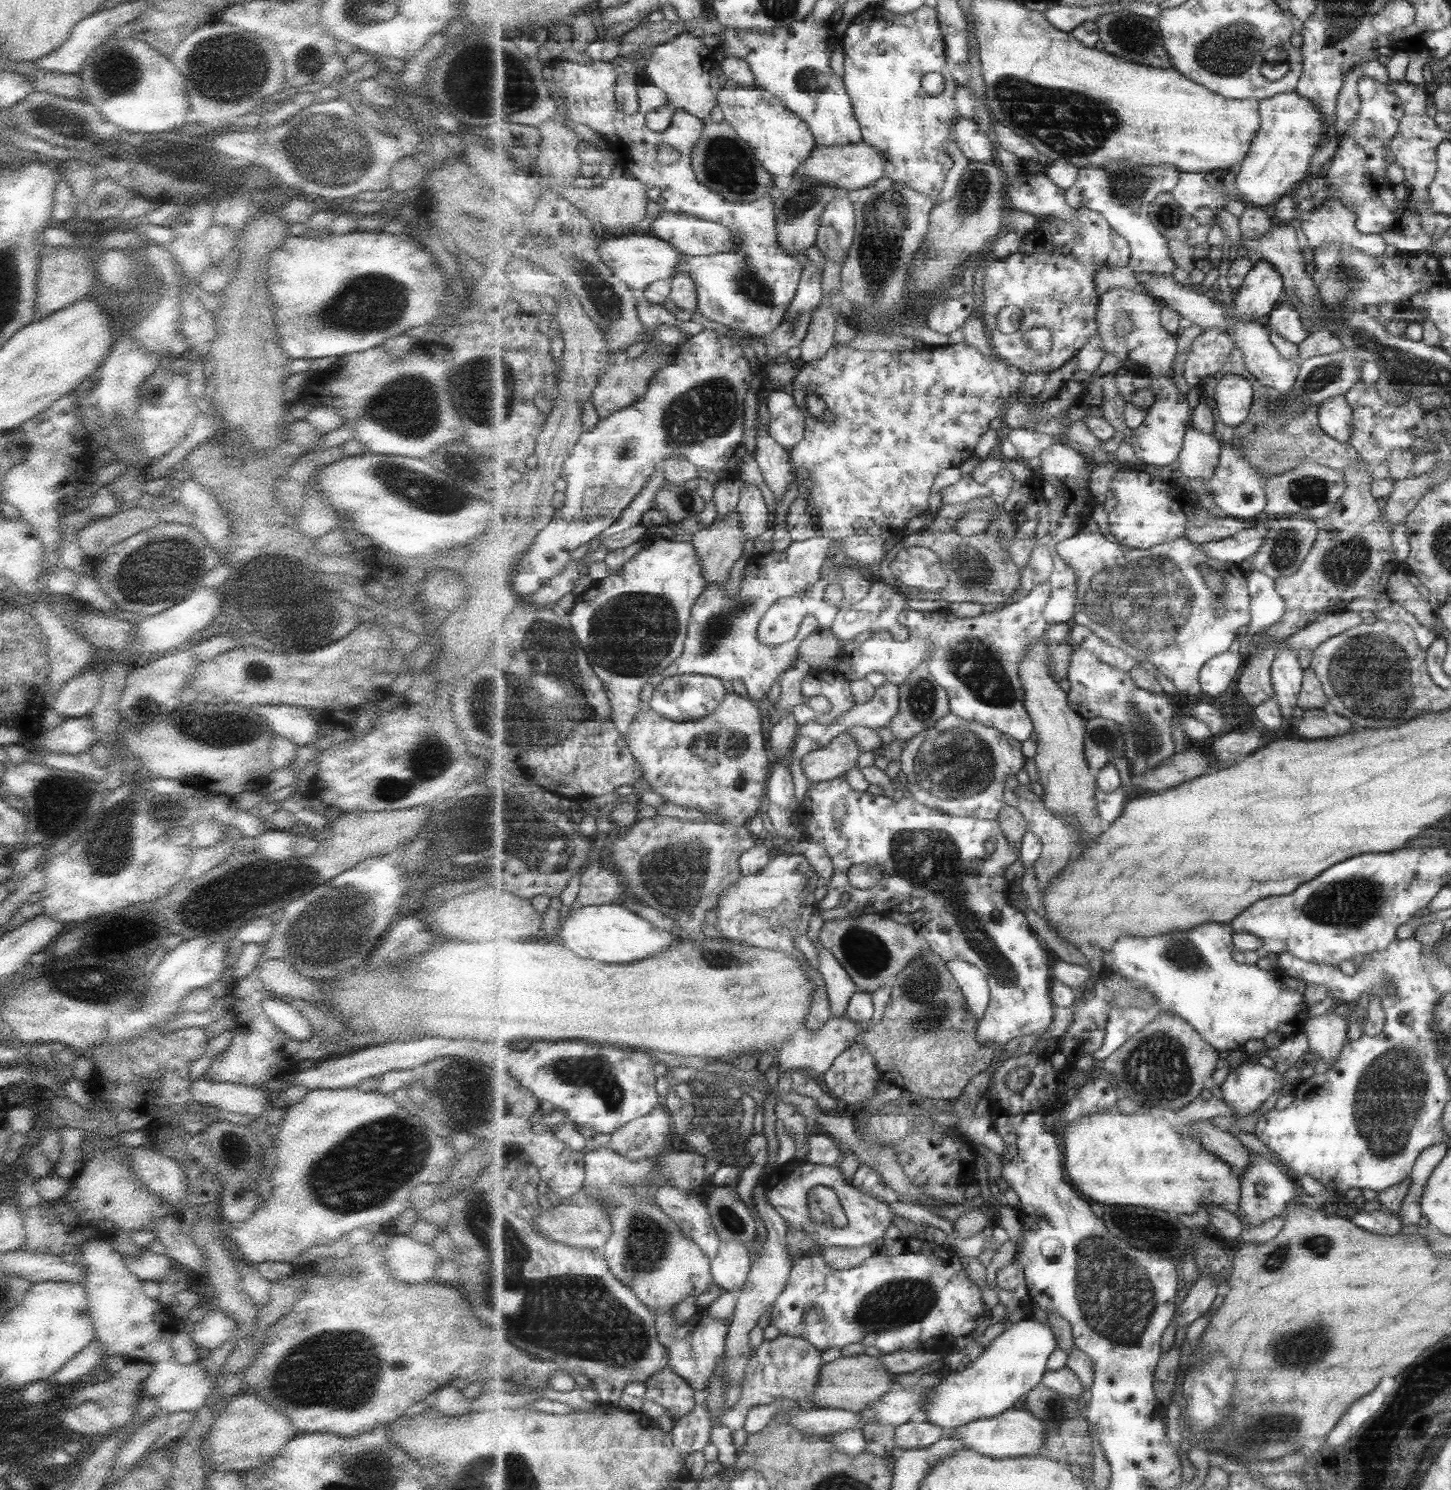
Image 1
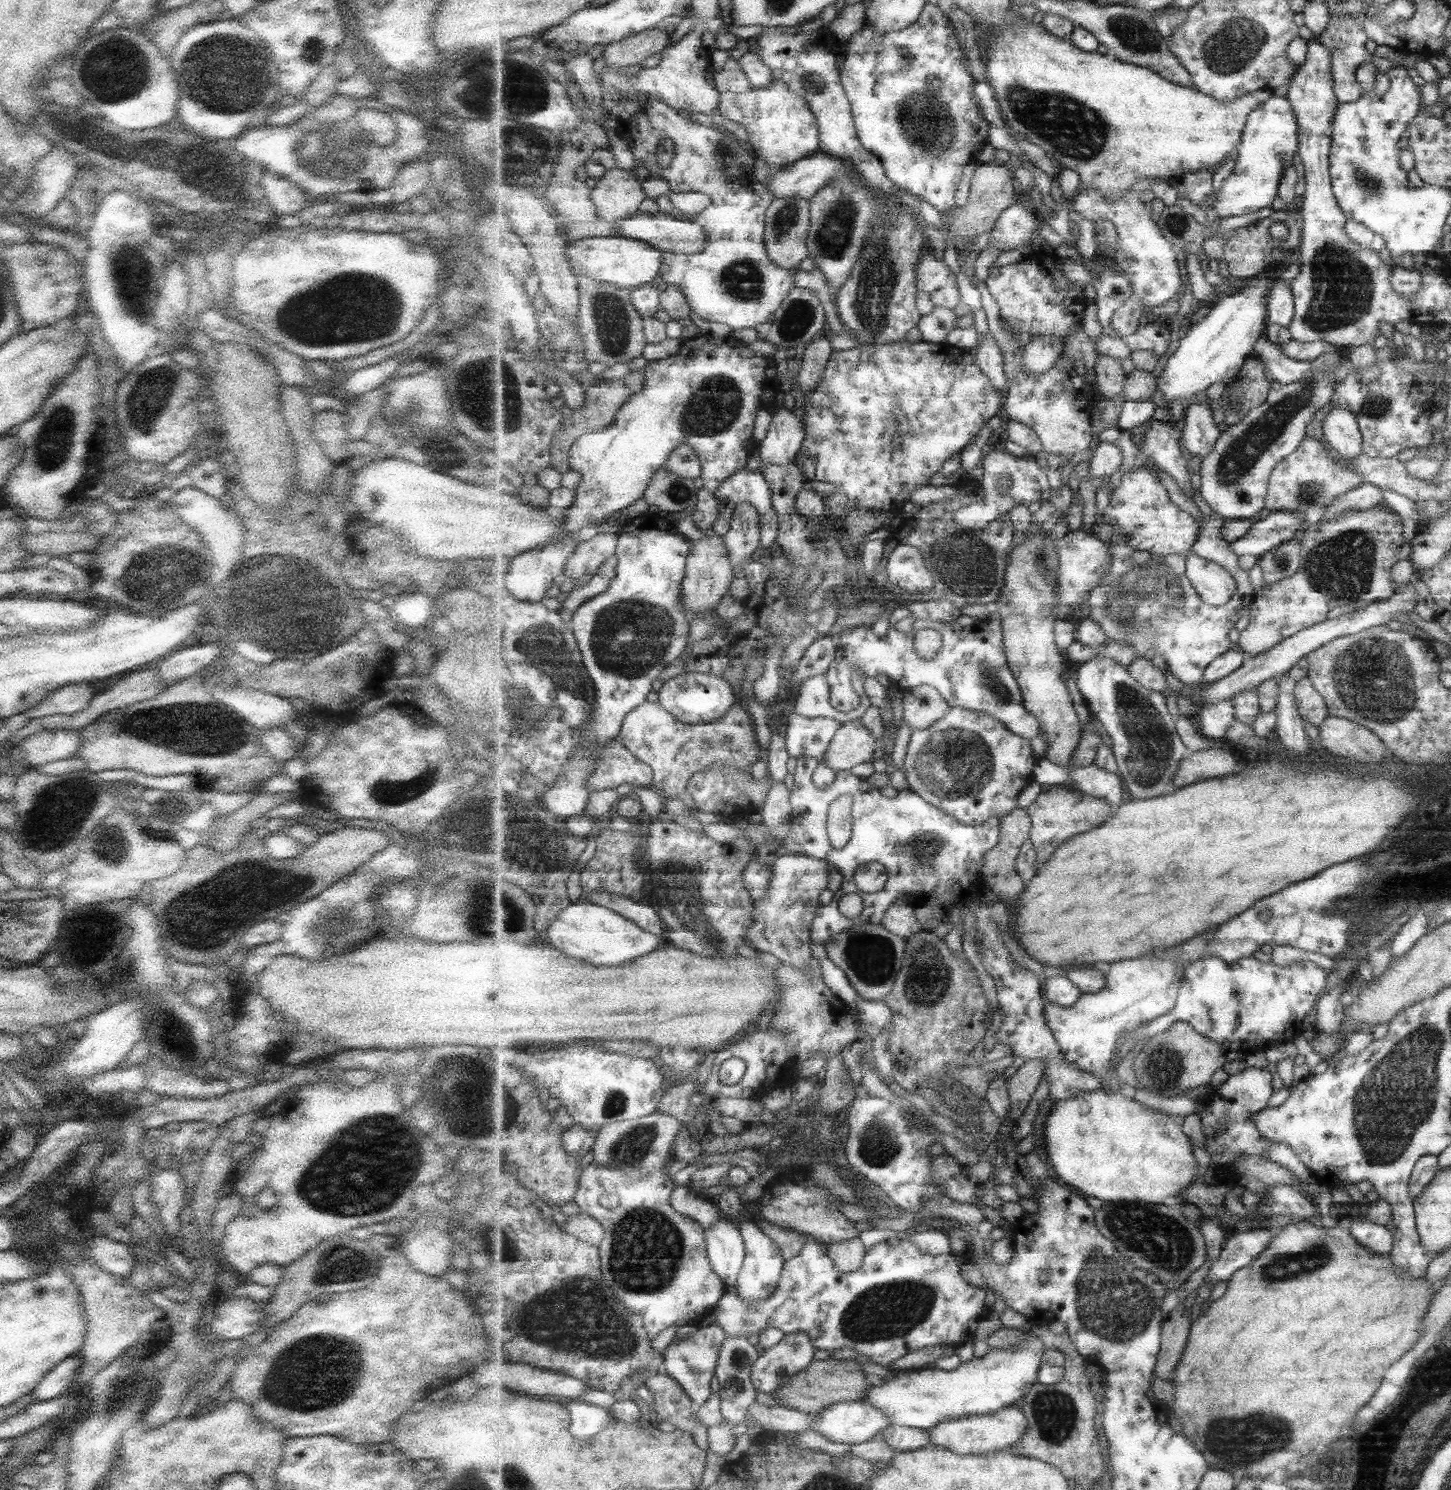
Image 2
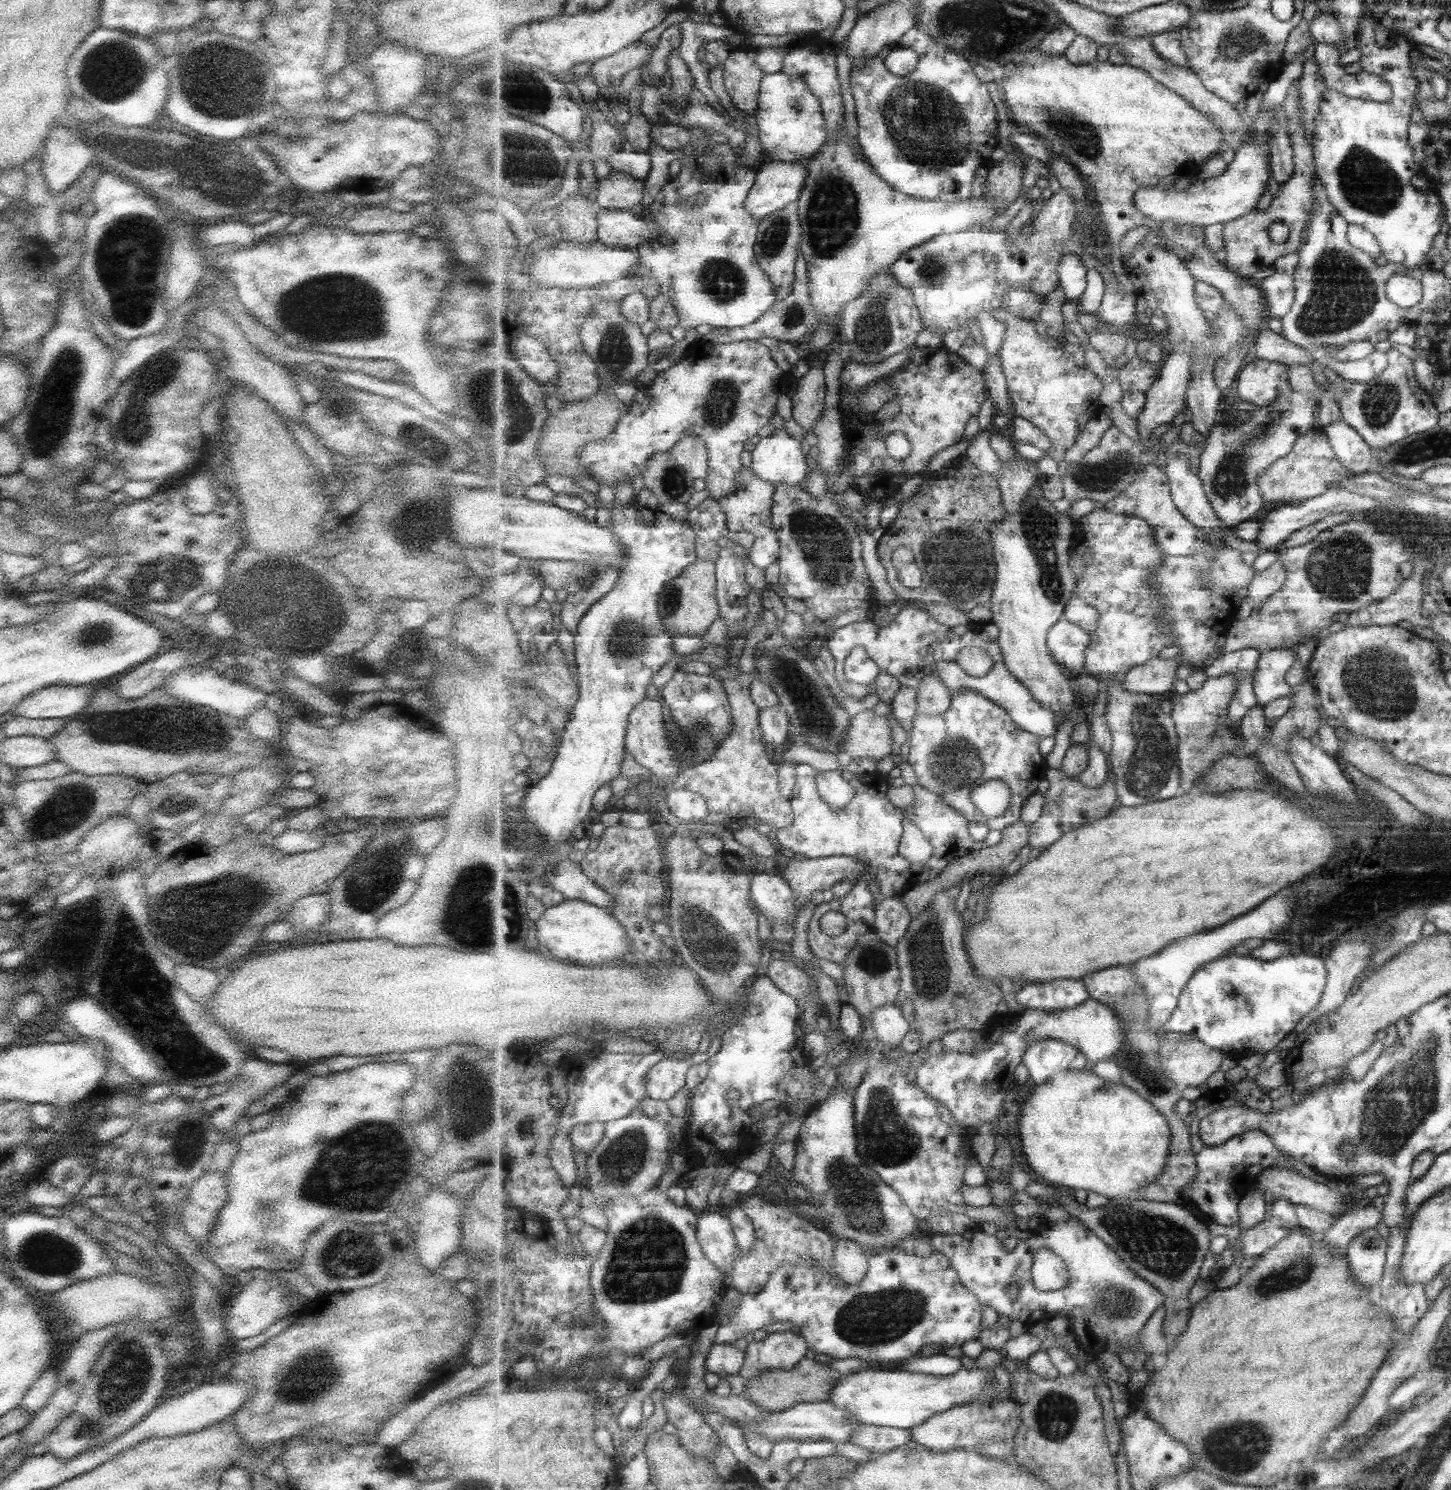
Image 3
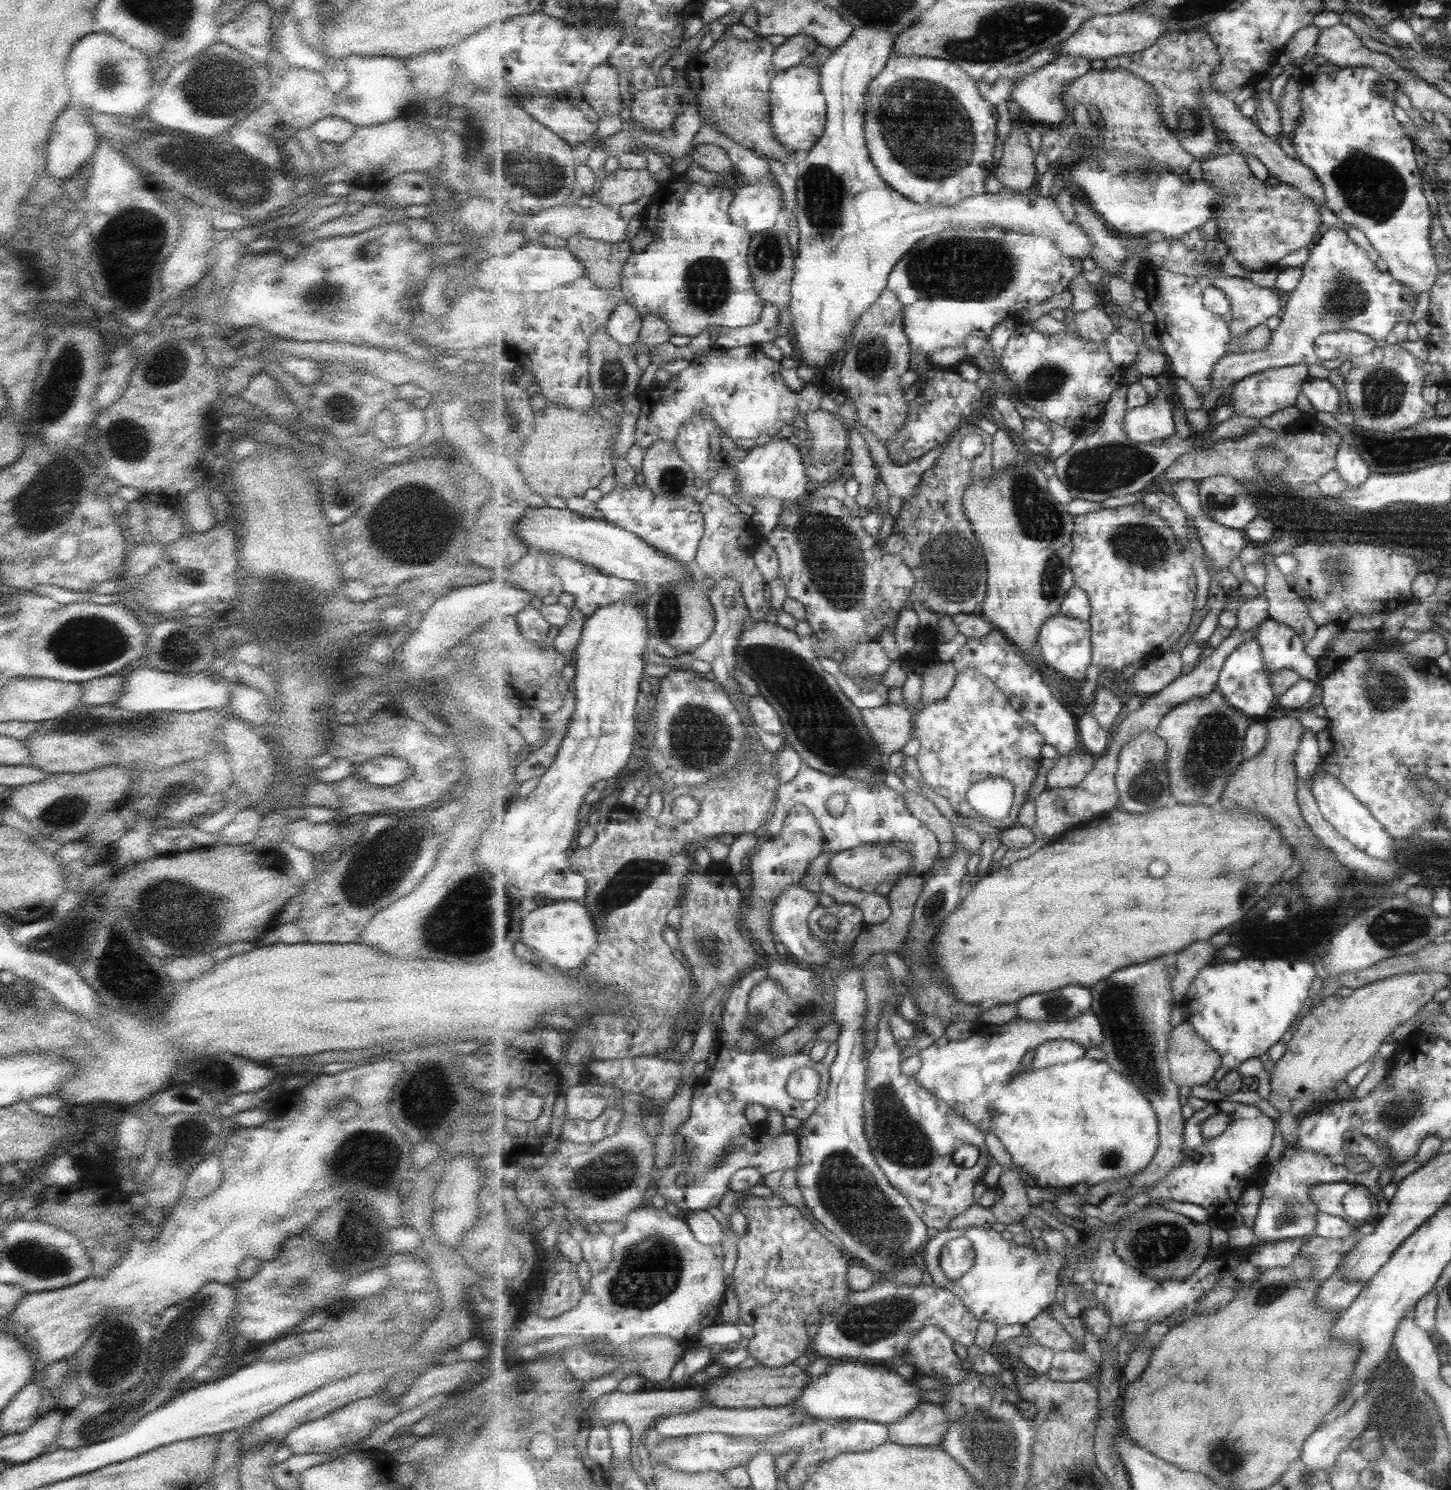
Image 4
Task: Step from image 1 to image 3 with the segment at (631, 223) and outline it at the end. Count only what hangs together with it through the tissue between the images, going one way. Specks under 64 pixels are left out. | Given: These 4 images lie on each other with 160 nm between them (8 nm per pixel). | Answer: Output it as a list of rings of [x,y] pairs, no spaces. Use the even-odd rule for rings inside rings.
[[[614,171],[598,184],[596,202],[600,208],[628,210],[635,208],[646,193],[645,182],[621,171]]]

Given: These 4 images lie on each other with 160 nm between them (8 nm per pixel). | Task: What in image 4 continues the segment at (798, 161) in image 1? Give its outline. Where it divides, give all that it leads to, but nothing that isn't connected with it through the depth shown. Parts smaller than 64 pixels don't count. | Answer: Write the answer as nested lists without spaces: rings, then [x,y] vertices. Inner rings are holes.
[[[795,65],[778,71],[770,84],[771,126],[779,142],[800,157],[810,151],[826,131],[828,106],[822,93],[820,69]]]

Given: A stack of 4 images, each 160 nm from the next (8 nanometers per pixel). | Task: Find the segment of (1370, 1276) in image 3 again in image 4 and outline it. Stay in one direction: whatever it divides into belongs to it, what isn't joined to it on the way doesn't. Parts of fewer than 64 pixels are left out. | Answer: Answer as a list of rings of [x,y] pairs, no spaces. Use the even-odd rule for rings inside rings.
[[[1337,1271],[1329,1280],[1322,1282],[1318,1300],[1328,1311],[1343,1312],[1367,1285],[1350,1281],[1341,1271]]]

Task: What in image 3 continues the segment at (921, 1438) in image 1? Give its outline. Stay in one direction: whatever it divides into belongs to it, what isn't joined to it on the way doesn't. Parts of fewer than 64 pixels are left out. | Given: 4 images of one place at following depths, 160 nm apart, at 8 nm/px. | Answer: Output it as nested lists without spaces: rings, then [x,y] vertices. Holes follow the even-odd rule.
[[[861,1425],[850,1440],[851,1443],[863,1445],[874,1454],[891,1452],[900,1446],[910,1444],[912,1441],[911,1429],[873,1425]]]

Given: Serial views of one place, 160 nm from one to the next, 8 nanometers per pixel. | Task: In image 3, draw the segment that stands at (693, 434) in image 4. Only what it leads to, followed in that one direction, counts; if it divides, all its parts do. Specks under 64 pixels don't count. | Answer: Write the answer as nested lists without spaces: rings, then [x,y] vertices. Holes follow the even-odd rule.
[[[695,436],[683,438],[670,452],[674,461],[693,478],[705,480],[708,475],[709,451],[703,439]]]

